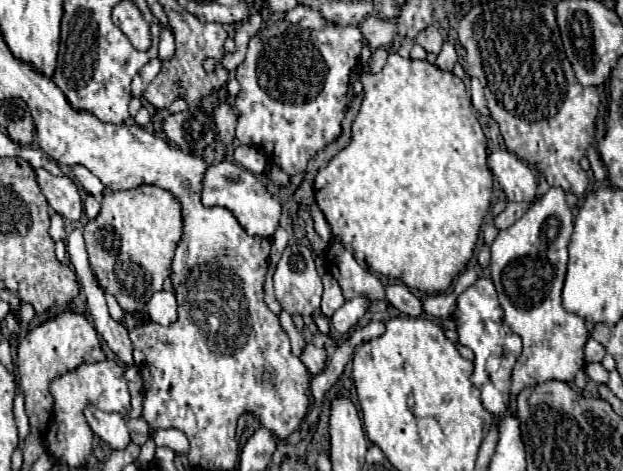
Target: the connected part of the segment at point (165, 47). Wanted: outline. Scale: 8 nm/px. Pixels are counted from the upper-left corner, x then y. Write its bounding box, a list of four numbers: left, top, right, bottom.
[159,27,175,61]

